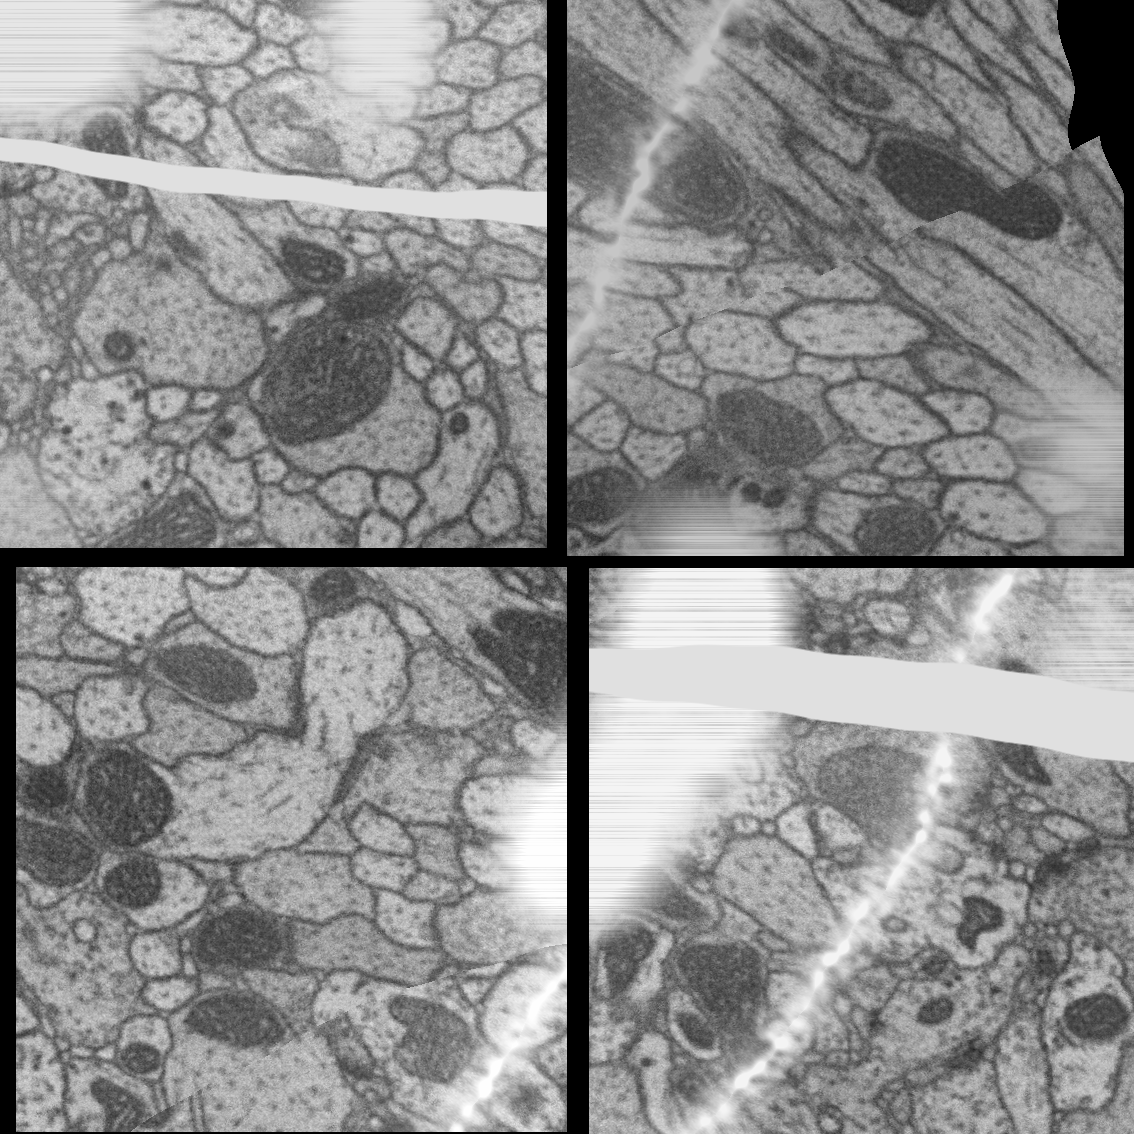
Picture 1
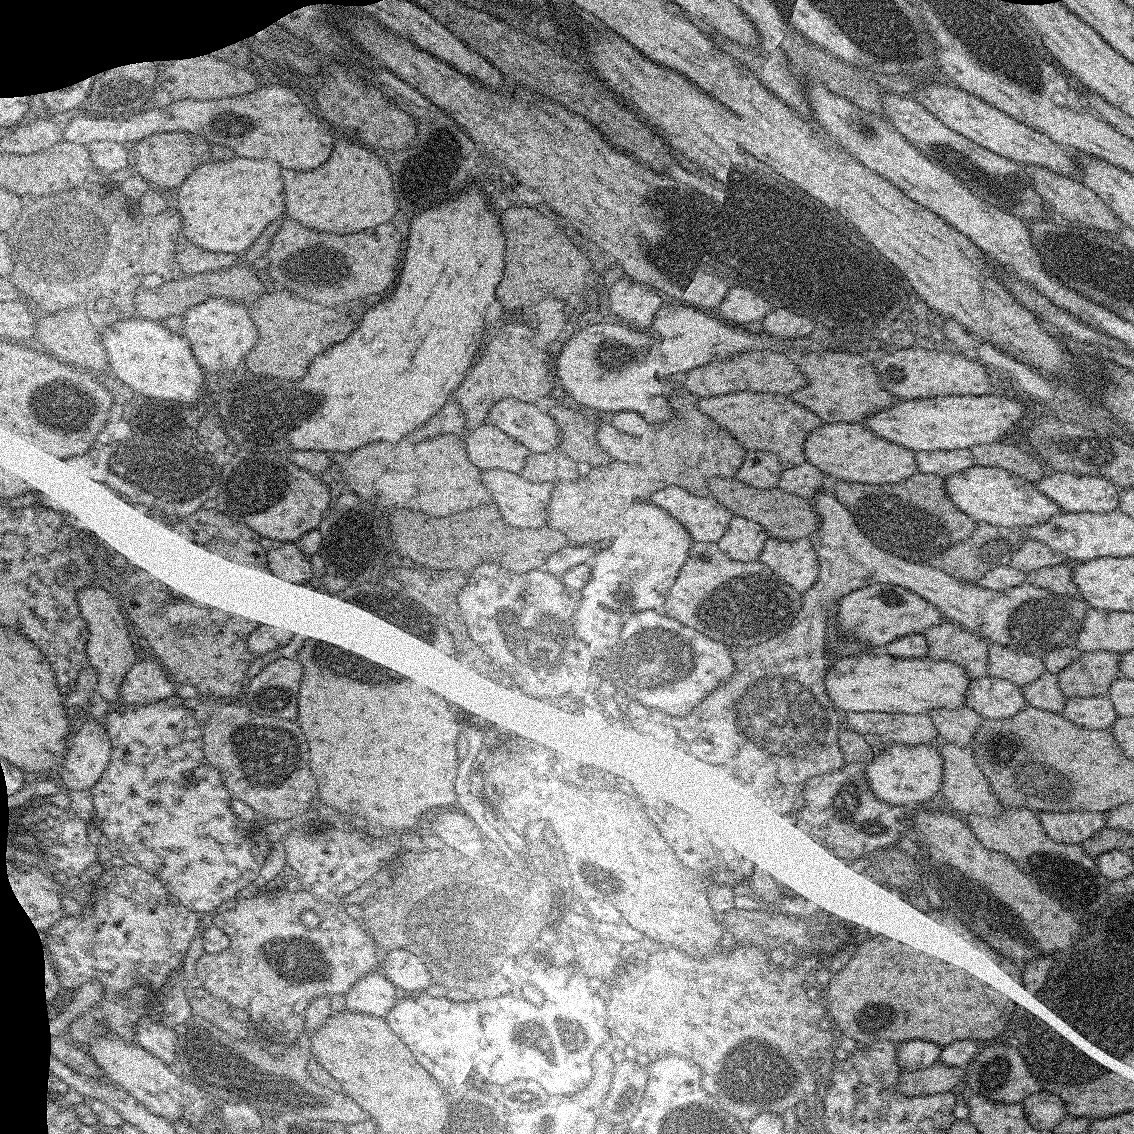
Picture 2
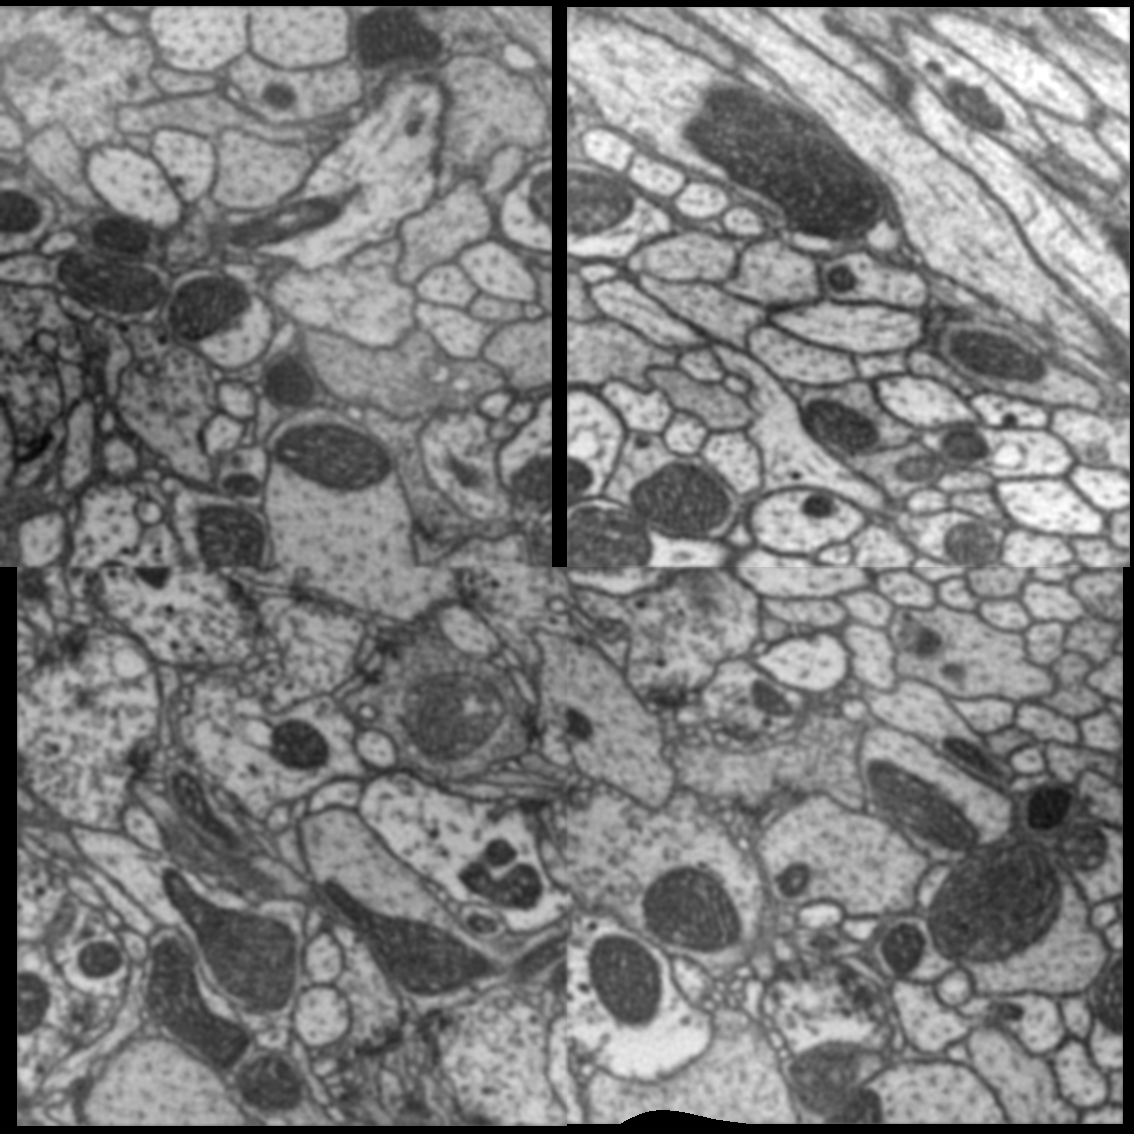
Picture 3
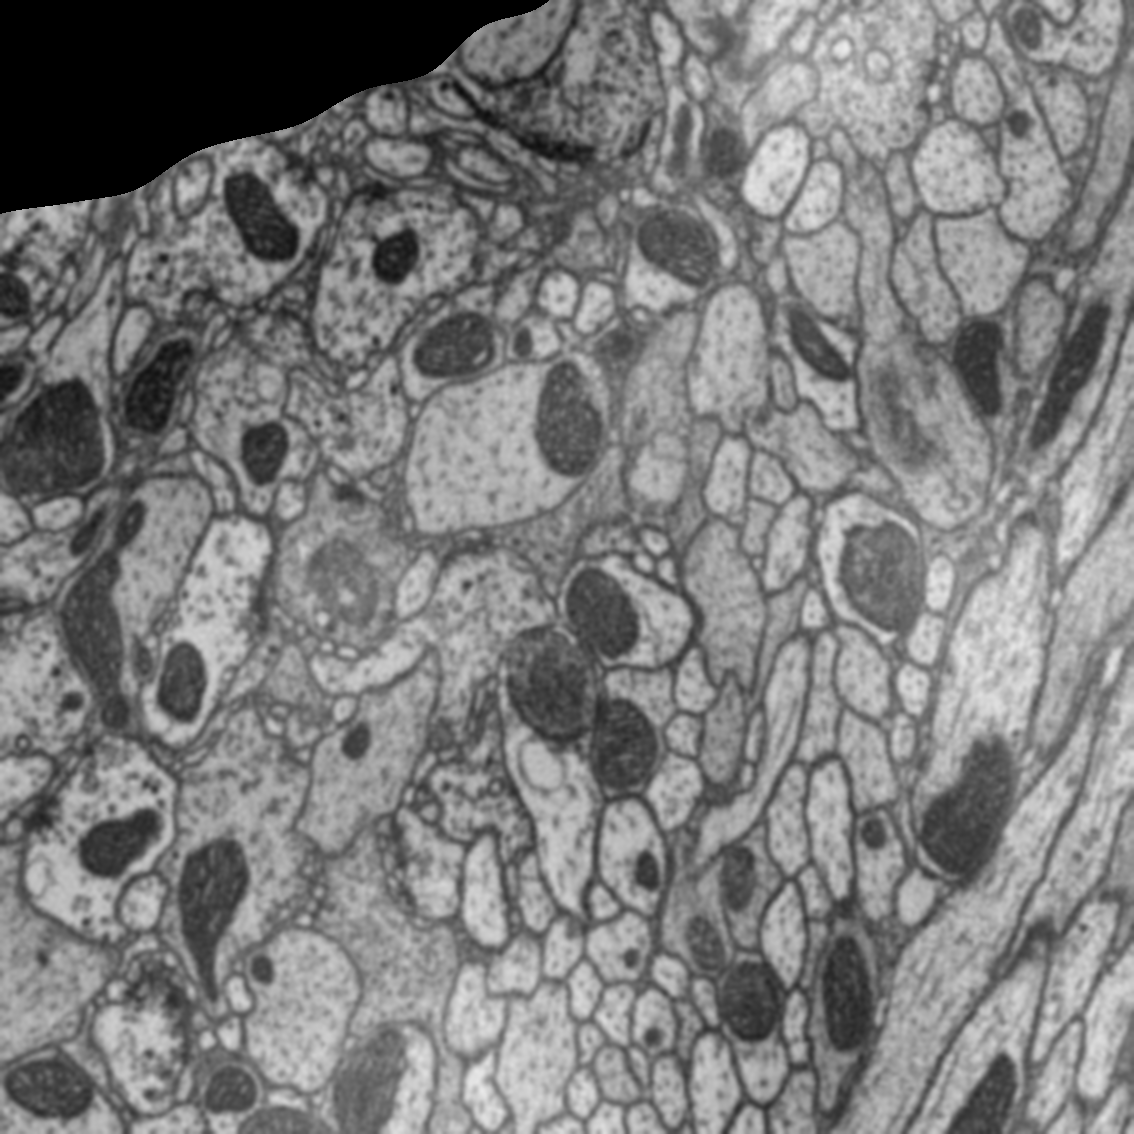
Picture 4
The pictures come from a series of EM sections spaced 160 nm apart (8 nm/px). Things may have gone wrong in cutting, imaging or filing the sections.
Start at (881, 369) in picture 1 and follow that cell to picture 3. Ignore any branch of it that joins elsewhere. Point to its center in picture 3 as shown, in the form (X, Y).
(921, 363)

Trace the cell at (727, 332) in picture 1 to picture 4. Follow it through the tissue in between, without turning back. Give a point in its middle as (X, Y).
(787, 842)

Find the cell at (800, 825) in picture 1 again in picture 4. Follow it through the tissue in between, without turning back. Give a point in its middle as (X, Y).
(220, 483)

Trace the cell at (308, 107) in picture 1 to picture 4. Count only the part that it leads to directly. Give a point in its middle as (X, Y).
(537, 1054)

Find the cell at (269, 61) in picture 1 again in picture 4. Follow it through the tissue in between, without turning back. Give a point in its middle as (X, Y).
(584, 984)

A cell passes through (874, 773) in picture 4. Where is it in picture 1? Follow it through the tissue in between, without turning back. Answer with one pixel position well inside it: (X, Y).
(712, 298)

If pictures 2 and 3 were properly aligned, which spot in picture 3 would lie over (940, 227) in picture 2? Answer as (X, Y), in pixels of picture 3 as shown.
(910, 131)

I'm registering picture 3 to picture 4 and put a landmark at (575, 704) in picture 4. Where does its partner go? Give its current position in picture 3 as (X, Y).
(621, 534)

